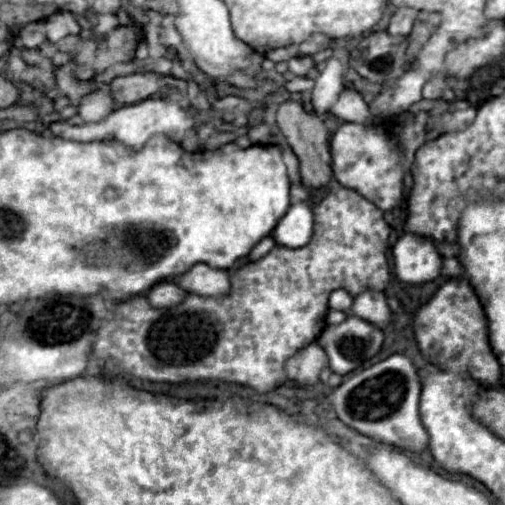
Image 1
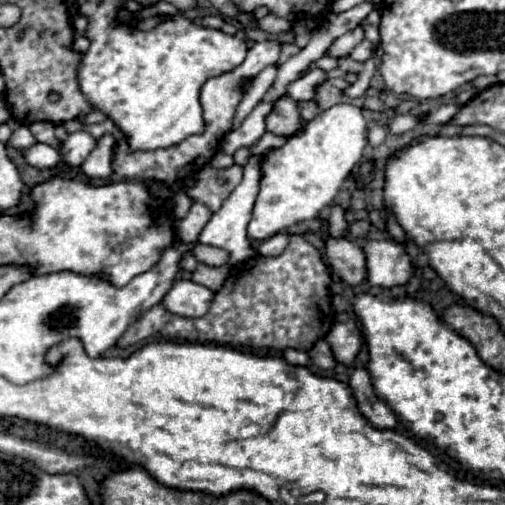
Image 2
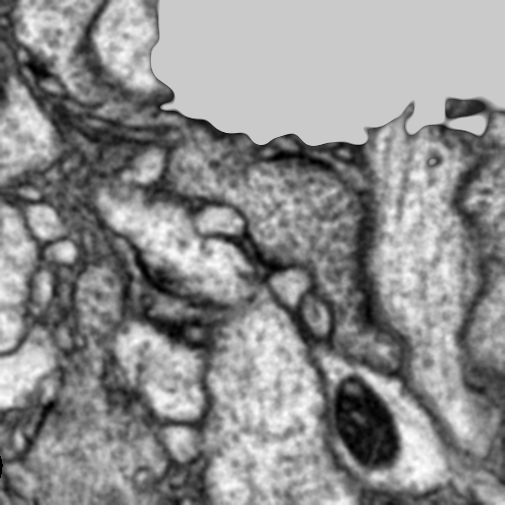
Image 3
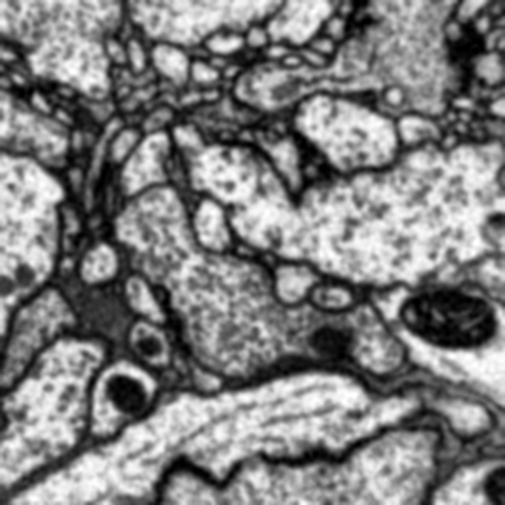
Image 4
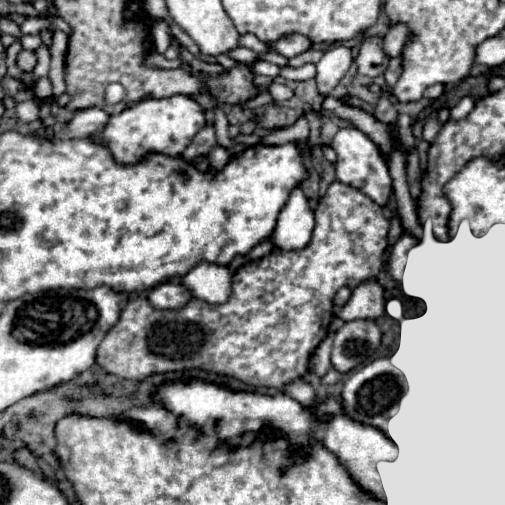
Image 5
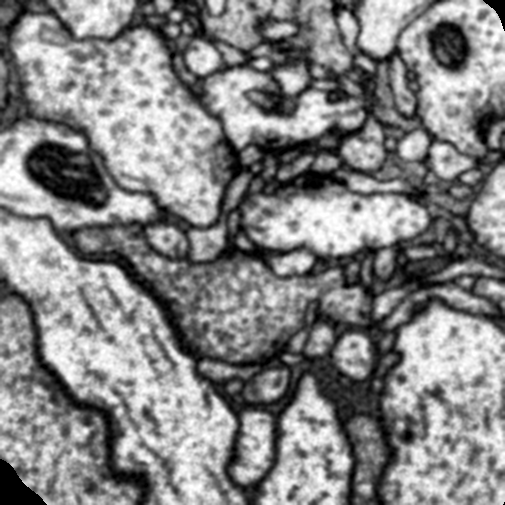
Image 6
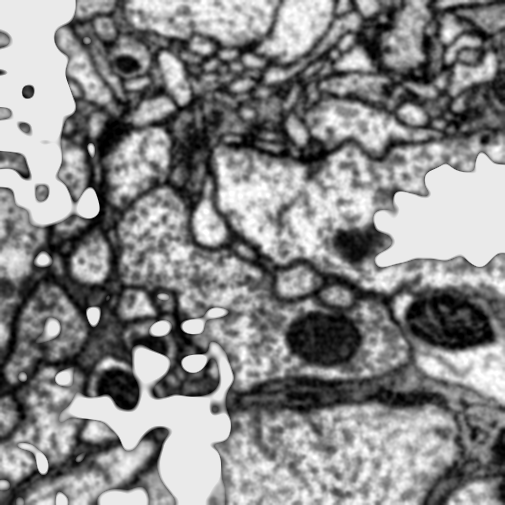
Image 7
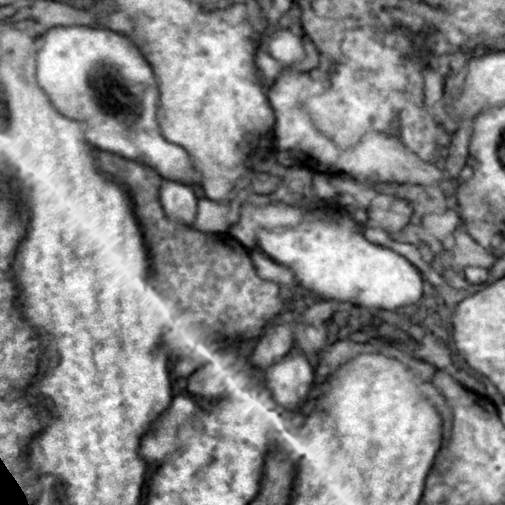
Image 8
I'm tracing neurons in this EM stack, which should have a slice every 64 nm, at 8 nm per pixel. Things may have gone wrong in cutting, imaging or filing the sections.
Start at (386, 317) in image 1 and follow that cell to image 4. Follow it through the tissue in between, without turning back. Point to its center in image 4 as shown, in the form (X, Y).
(138, 294)

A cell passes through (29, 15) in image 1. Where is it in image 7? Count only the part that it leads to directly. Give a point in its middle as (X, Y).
(496, 17)

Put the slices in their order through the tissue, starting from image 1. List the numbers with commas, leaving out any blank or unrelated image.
1, 7, 5, 4, 3, 6, 8, 2

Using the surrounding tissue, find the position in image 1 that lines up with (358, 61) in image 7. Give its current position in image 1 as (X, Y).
(146, 61)

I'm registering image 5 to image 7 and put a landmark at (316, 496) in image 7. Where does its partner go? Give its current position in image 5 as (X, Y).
(188, 496)

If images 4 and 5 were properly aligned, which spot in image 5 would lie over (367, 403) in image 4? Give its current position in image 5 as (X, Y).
(137, 403)

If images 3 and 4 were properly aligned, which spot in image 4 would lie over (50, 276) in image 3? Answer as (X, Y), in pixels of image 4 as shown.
(223, 51)

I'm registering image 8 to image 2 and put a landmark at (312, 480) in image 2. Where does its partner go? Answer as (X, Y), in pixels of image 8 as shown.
(70, 400)

